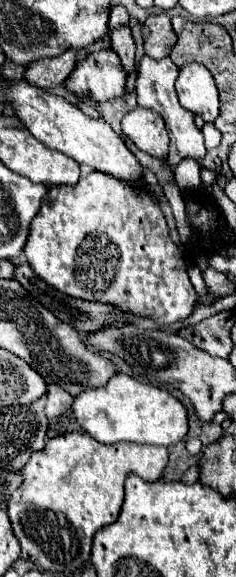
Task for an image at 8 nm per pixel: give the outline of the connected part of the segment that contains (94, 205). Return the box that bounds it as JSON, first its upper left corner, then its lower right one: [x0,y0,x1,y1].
[23,170,197,328]

